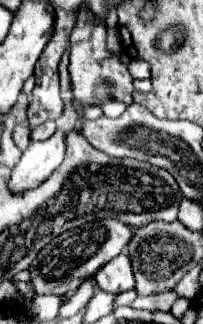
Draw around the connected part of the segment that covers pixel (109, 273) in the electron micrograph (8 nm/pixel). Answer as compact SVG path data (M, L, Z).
M120 254L112 262L104 264L94 278L100 290L112 292L112 294L120 294L134 288L134 274L130 266L130 258L126 254Z

